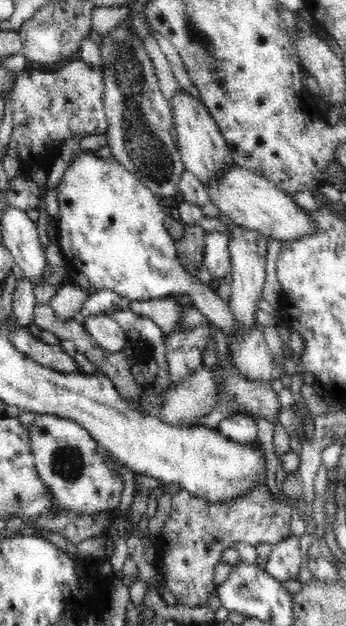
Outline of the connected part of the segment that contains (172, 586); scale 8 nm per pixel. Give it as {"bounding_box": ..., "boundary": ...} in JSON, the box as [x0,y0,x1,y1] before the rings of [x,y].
{"bounding_box":[154,483,292,608],"boundary":[[[266,483],[248,489],[247,496],[241,495],[228,501],[204,500],[181,489],[171,496],[168,519],[154,539],[156,555],[159,552],[161,556],[159,564],[156,558],[155,565],[158,565],[168,590],[174,594],[178,603],[190,608],[202,605],[217,588],[214,566],[220,562],[220,554],[232,548],[235,542],[246,542],[252,546],[262,543],[277,545],[284,538],[290,538],[291,514],[292,507],[278,504]]]}

